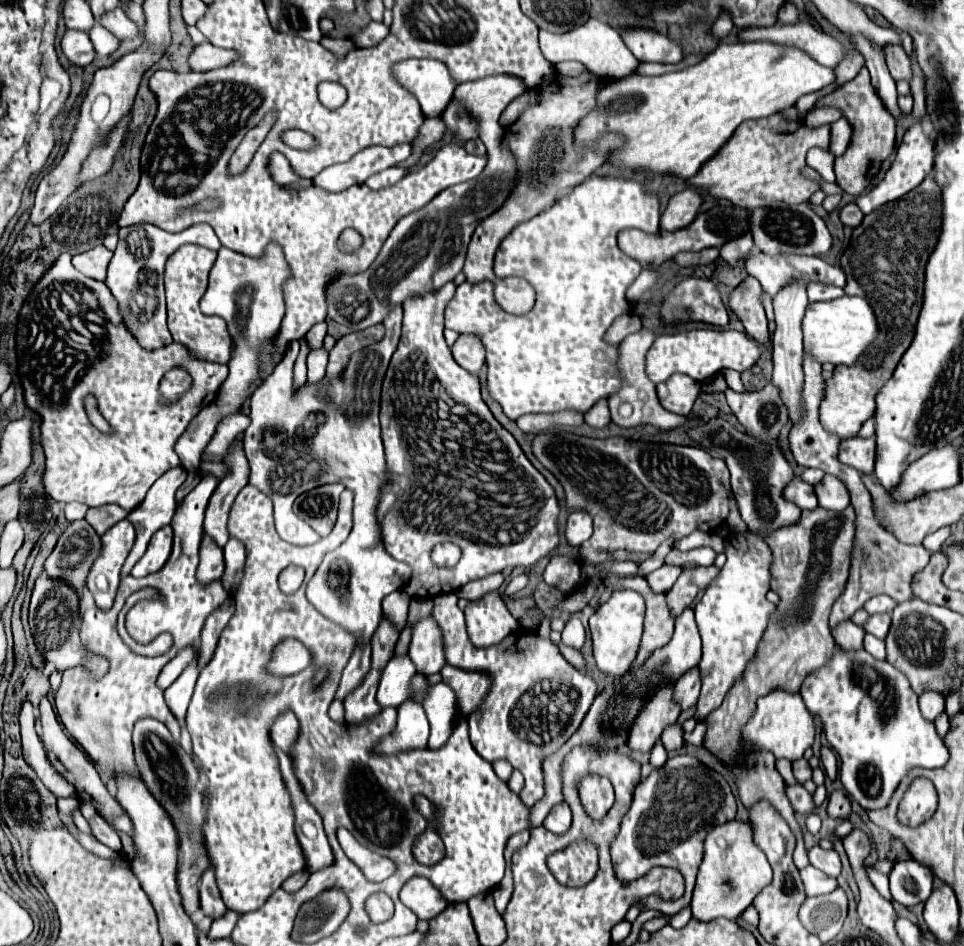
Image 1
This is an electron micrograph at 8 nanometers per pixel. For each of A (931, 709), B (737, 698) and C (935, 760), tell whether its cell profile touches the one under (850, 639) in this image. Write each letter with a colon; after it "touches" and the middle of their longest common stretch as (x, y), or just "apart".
A: apart
B: touches (834, 640)
C: touches (849, 650)

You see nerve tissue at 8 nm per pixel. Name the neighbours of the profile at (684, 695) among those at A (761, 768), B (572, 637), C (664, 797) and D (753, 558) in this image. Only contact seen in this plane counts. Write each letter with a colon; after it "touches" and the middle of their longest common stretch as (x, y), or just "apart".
A: apart
B: apart
C: apart
D: touches (700, 686)

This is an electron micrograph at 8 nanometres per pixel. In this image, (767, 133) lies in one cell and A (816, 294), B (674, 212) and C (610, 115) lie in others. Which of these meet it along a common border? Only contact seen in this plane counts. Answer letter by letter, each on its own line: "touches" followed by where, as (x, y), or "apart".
A: apart
B: touches (697, 188)
C: touches (731, 138)

